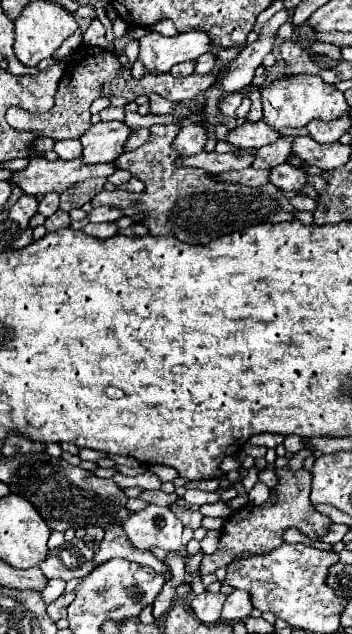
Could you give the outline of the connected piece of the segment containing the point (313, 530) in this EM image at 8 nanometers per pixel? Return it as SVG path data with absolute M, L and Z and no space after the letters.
M290 466L284 468L274 468L276 476L278 476L278 484L272 488L272 492L276 494L276 500L272 502L266 500L264 504L256 506L256 504L246 504L240 510L234 510L230 514L230 518L226 520L222 534L220 534L220 542L218 542L218 550L210 556L202 558L200 564L200 574L214 574L218 568L228 566L238 554L242 552L252 552L252 554L266 554L272 548L280 546L284 542L284 532L288 528L296 528L300 530L306 538L310 540L322 540L328 532L328 526L332 524L332 520L318 512L312 502L310 502L310 482L312 482L312 474L306 468L300 470L292 470Z

